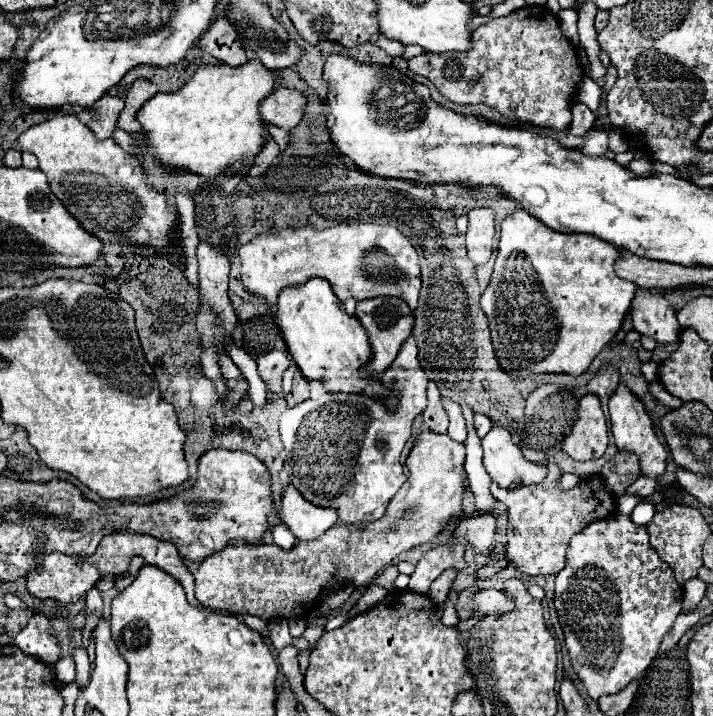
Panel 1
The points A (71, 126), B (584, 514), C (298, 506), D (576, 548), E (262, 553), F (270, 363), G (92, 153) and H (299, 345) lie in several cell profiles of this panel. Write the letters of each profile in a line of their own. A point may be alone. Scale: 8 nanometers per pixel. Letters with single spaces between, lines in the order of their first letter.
A G
B
C
D
E
F
H

